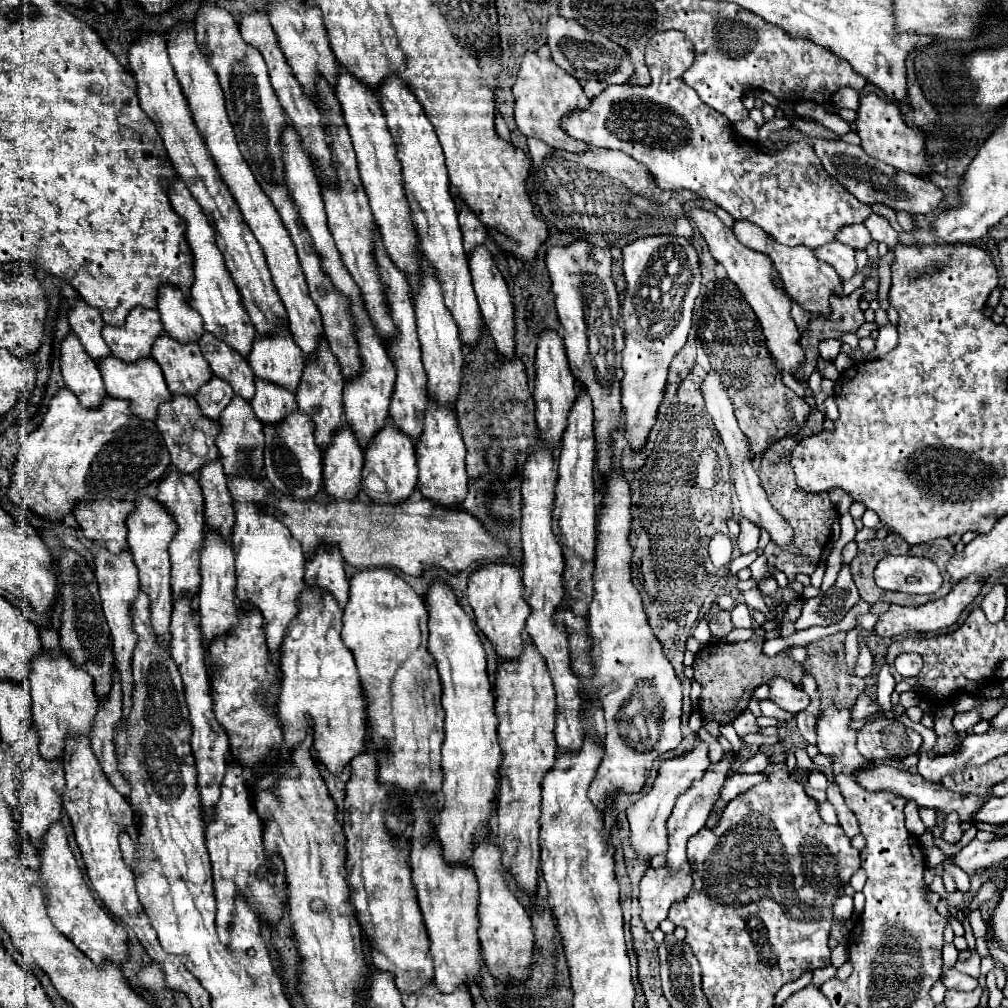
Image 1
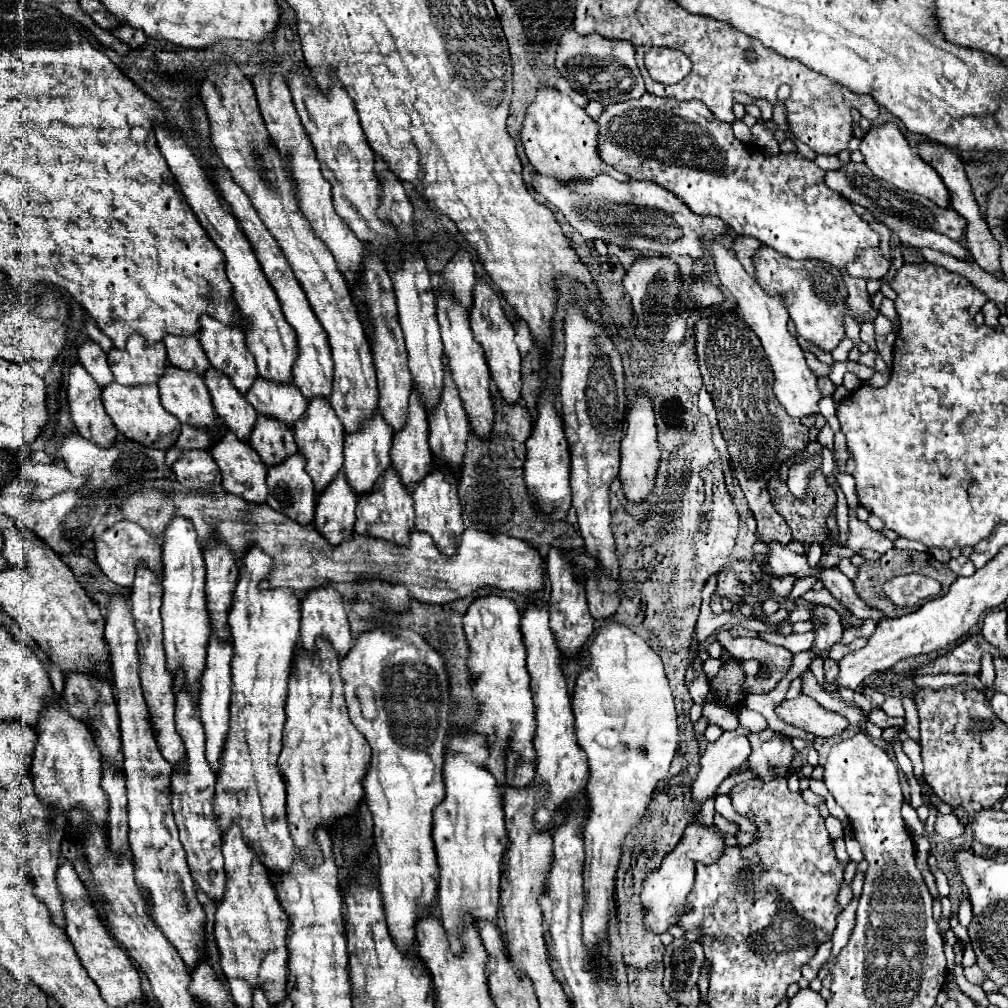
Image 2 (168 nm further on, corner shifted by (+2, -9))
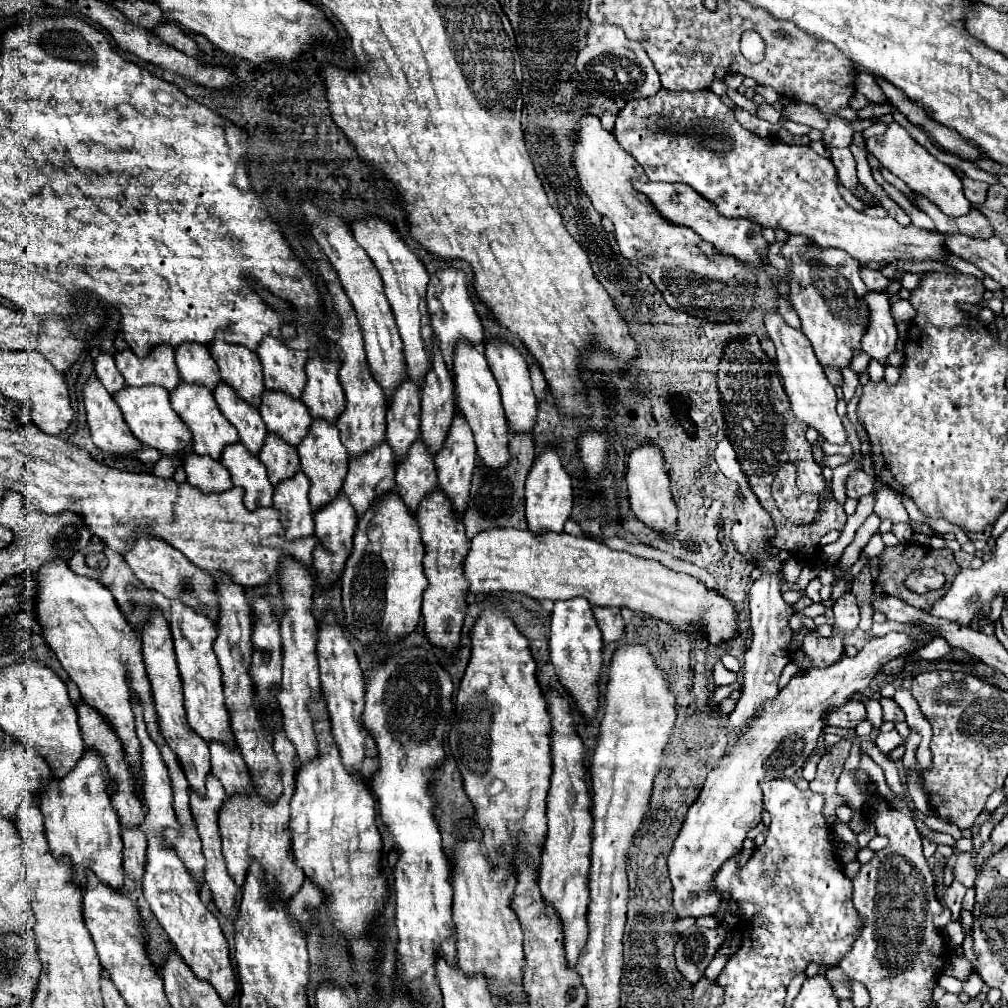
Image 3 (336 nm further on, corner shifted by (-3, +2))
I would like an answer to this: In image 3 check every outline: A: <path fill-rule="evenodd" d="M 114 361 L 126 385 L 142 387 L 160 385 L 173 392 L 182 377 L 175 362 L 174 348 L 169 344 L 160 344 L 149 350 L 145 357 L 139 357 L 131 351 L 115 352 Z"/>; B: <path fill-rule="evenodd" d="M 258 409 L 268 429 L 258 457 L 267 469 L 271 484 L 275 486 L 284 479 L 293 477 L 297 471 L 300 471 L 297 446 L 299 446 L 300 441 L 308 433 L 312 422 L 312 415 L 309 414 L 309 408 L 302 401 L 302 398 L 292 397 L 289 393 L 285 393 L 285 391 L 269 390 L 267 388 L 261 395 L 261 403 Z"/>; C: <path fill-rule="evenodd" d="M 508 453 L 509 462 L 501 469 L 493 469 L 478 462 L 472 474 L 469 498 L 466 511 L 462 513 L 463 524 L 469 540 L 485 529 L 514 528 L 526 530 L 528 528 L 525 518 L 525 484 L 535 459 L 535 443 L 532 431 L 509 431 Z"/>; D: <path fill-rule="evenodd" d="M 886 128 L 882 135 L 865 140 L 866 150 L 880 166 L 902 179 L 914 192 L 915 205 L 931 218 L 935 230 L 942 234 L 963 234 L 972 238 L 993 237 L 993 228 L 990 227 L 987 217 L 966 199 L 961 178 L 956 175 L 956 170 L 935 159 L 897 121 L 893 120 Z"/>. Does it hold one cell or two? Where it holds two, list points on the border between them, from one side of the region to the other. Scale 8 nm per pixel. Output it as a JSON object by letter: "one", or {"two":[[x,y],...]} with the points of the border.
{"A":"one","B":{"two":[[268,430],[274,431],[296,446]]},"C":"one","D":{"two":[[914,193],[917,192],[927,197],[951,217],[964,214],[972,206]]}}

